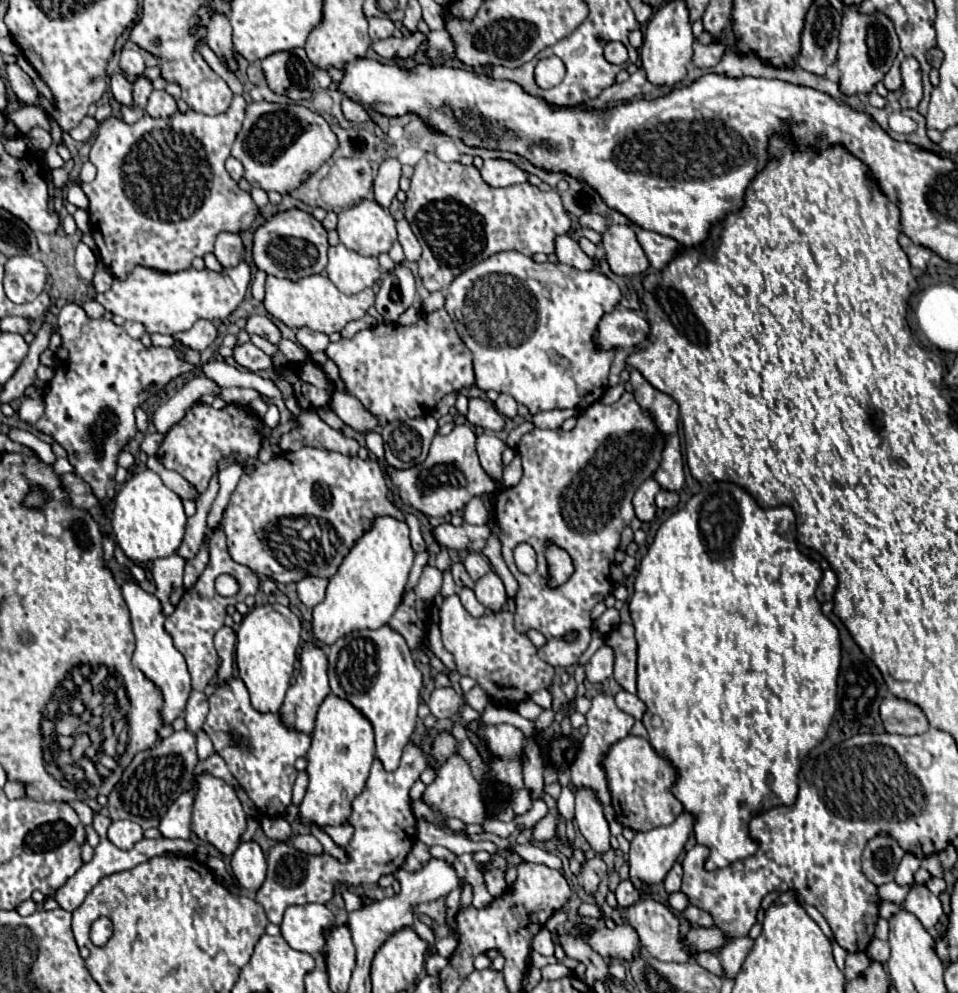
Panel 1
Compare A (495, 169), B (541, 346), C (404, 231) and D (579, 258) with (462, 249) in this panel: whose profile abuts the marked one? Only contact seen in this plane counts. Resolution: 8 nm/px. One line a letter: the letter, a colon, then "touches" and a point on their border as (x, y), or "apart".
A: touches (498, 186)
B: touches (484, 260)
C: touches (416, 237)
D: touches (556, 238)

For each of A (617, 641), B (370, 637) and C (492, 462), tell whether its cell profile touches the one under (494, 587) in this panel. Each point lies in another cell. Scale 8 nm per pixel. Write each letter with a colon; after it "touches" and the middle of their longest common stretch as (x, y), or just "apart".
A: apart
B: apart
C: apart

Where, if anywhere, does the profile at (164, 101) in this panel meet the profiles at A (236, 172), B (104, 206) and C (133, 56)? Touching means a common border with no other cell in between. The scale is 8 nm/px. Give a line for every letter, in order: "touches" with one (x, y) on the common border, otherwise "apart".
A: apart
B: touches (161, 117)
C: apart

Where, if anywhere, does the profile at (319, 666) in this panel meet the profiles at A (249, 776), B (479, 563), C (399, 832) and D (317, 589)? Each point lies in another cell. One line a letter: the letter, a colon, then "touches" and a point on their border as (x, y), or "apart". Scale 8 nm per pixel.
A: touches (290, 728)
B: apart
C: apart
D: apart

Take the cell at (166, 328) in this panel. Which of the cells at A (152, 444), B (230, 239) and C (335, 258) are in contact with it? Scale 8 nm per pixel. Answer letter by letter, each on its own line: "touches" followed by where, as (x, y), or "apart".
A: apart
B: touches (233, 266)
C: apart

